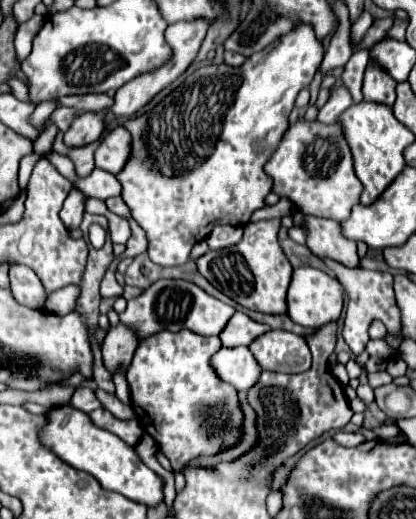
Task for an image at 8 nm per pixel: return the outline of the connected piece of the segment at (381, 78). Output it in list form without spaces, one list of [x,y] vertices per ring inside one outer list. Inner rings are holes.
[[[372,63],[372,67],[366,69],[362,93],[364,93],[364,101],[382,103],[382,105],[392,107],[396,101],[396,81],[392,81],[392,77],[384,73],[384,69]]]

